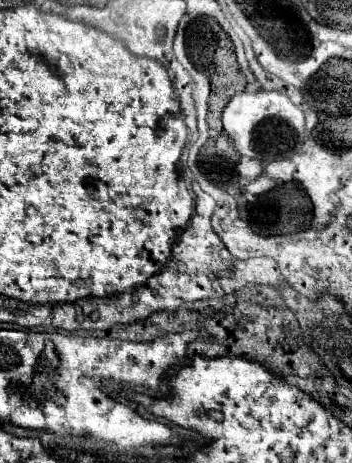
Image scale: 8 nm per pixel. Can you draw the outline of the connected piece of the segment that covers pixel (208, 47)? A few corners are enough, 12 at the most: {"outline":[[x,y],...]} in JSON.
{"outline":[[213,17],[185,29],[187,55],[211,81],[207,123],[221,131],[245,91],[229,35]]}

